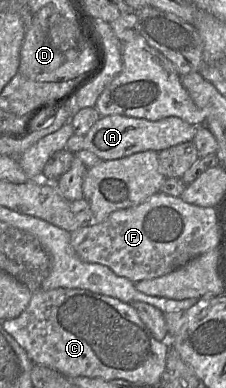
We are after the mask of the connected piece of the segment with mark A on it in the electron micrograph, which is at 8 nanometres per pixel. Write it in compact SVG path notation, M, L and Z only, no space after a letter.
M125 115L101 116L84 136L84 149L91 151L101 160L115 160L134 153L161 150L192 141L196 127L178 117L165 117L160 120L128 117Z

